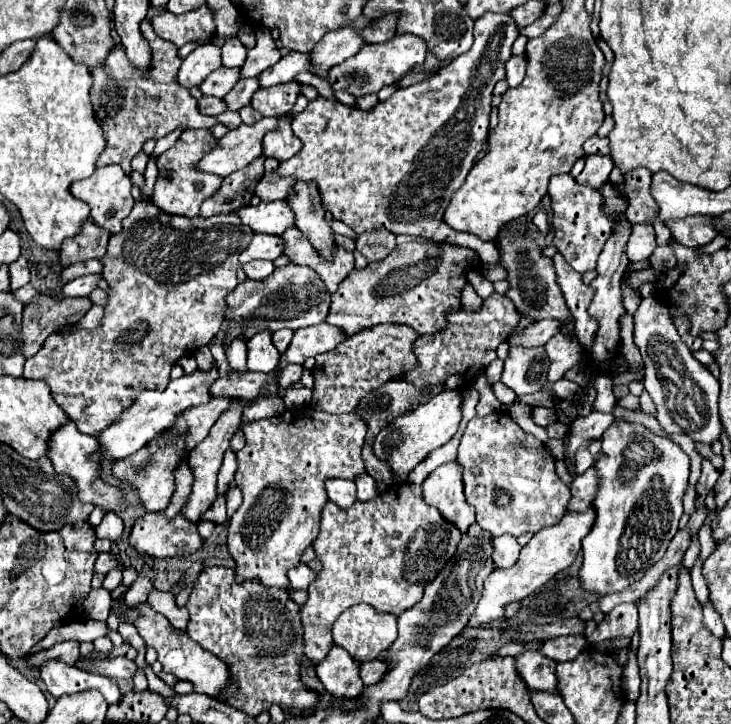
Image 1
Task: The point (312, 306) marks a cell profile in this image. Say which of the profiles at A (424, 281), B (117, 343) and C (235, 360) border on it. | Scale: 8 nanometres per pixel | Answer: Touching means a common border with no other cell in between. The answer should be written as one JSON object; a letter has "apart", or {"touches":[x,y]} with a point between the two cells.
{"A":{"touches":[329,306]},"B":{"touches":[227,304]},"C":{"touches":[237,335]}}

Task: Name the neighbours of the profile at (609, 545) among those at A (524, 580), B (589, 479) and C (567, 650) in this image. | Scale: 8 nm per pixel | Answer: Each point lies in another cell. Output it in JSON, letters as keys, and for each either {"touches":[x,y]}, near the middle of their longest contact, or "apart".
{"A":{"touches":[590,529]},"B":{"touches":[599,483]},"C":"apart"}

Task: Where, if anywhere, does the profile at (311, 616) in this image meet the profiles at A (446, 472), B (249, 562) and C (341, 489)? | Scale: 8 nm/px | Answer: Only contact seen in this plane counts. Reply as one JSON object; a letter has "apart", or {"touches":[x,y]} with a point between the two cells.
{"A":{"touches":[440,511]},"B":{"touches":[319,520]},"C":{"touches":[341,507]}}

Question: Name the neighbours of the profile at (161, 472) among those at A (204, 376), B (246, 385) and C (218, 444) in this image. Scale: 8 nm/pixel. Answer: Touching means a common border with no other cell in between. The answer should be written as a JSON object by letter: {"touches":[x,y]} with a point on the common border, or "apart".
{"A":{"touches":[165,431]},"B":{"touches":[221,396]},"C":{"touches":[212,425]}}

